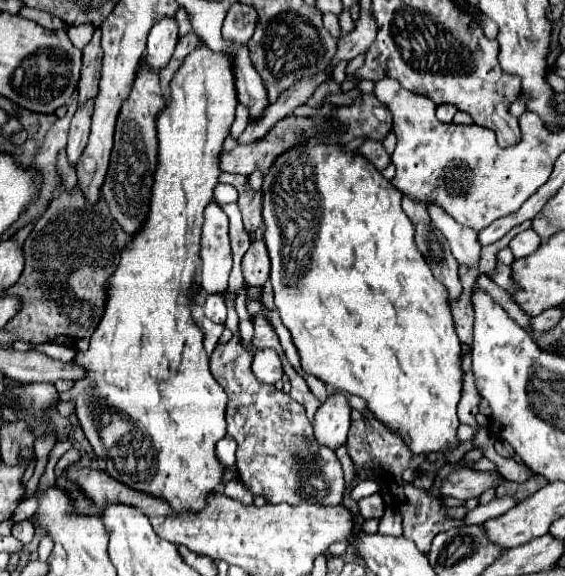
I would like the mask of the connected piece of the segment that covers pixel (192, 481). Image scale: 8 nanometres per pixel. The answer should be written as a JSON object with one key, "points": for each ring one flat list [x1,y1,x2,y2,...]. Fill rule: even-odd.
{"points":[[204,45,192,51,174,75,172,97,166,109,156,119,160,147,158,169,154,173,150,215,144,223,144,229,122,251,120,265,110,279,106,315,102,317,98,329,90,339,90,349,86,353,78,353,76,357,76,363,82,363,82,367,90,367,90,375,86,375,86,379,82,379,82,383,78,383,74,391,62,395,62,399,74,397,78,401,76,415,80,419,82,431,94,447,94,453,108,461,106,471,130,489,164,499,176,513,202,511,206,499,222,485,222,477,226,471,216,457,216,443,226,435,226,393,210,375,208,355,202,345,204,337,190,315,190,283,194,283,198,275,200,231,204,221,202,213,204,207,210,203,212,191,218,183,218,155,222,151,226,135,230,133,236,103,238,99,230,57,206,51],[98,377,102,377,102,407,116,409,128,415,150,437,154,447,154,459,158,459,158,463,154,463,154,475,114,475,114,467,110,467,110,459,106,459,106,447,100,441,92,411,92,399,100,389,100,383,96,383]]}

